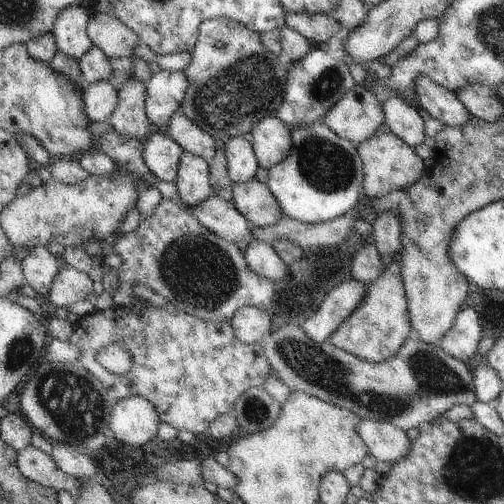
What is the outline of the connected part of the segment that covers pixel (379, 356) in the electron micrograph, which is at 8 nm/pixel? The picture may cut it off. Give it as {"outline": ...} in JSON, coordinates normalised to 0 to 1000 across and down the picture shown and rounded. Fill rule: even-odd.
{"outline":[[[796,508],[756,544],[742,562],[732,563],[728,585],[714,611],[681,639],[653,671],[665,688],[732,716],[770,714],[817,667],[815,635],[808,613],[804,567],[796,550]]]}

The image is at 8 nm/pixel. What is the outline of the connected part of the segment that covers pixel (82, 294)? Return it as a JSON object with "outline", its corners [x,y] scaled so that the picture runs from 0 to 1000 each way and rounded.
{"outline":[[[123,530],[103,558],[93,593],[113,611],[151,603],[157,595],[171,595],[185,575],[183,562],[175,542],[147,530]]]}

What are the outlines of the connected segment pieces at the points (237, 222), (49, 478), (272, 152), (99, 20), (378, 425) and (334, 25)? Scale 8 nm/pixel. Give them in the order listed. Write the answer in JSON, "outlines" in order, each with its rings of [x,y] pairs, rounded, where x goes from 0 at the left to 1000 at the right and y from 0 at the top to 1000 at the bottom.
{"outlines":[[[[409,391],[395,407],[373,411],[371,419],[419,462],[444,476],[470,480],[486,474],[494,484],[508,478],[498,462],[498,440],[488,437],[460,401],[442,393]]],[[[63,881],[38,895],[34,923],[48,946],[91,968],[107,970],[113,978],[147,972],[155,976],[157,964],[163,960],[159,952],[125,938],[111,925],[99,901]]],[[[548,226],[522,234],[496,262],[512,325],[528,337],[558,323],[579,298],[579,256]]],[[[187,24],[173,48],[173,65],[185,87],[200,95],[216,117],[264,113],[276,71],[228,28]]],[[[720,833],[708,855],[732,889],[732,901],[754,917],[784,923],[813,901],[819,885],[804,853],[762,835]]],[[[565,24],[565,48],[617,85],[649,81],[677,58],[663,34],[643,26]]]]}

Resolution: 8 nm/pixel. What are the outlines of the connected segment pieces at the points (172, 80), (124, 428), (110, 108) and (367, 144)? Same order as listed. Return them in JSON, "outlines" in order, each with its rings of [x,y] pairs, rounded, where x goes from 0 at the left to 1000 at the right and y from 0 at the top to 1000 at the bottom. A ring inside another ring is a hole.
{"outlines":[[[[317,139],[294,159],[288,220],[304,260],[323,262],[345,222],[357,218],[373,175],[365,141]]],[[[274,784],[246,788],[222,808],[216,865],[274,893],[274,885],[312,865],[315,837],[315,821],[298,794]]],[[[222,157],[183,165],[171,175],[165,204],[183,244],[214,238],[232,208],[232,183]]],[[[776,262],[756,270],[742,268],[714,284],[708,300],[720,321],[720,379],[734,393],[758,393],[776,381],[817,369],[837,353],[845,337],[843,319],[821,304],[821,296]]]]}

